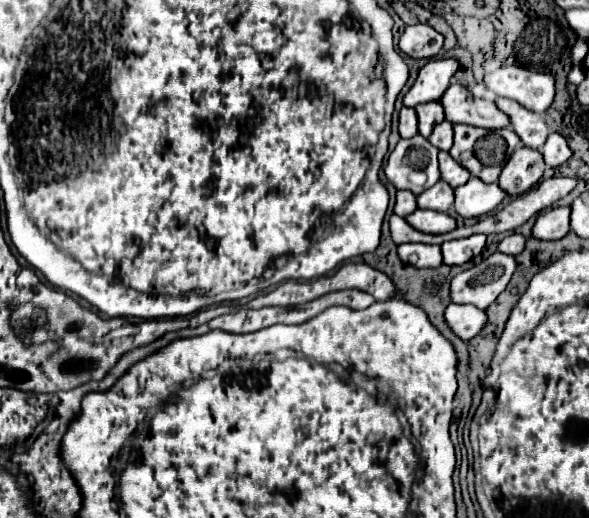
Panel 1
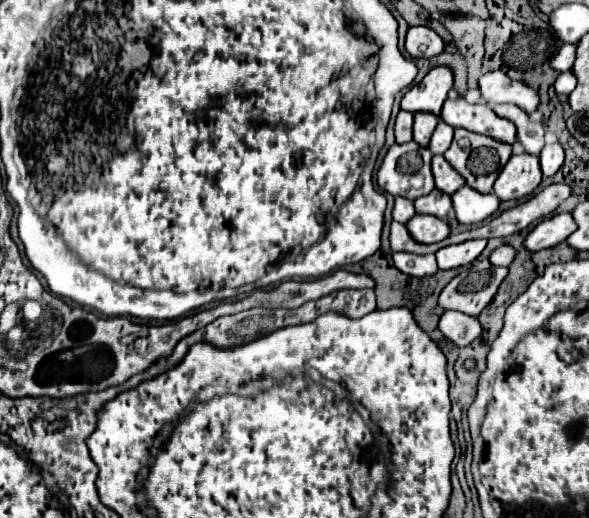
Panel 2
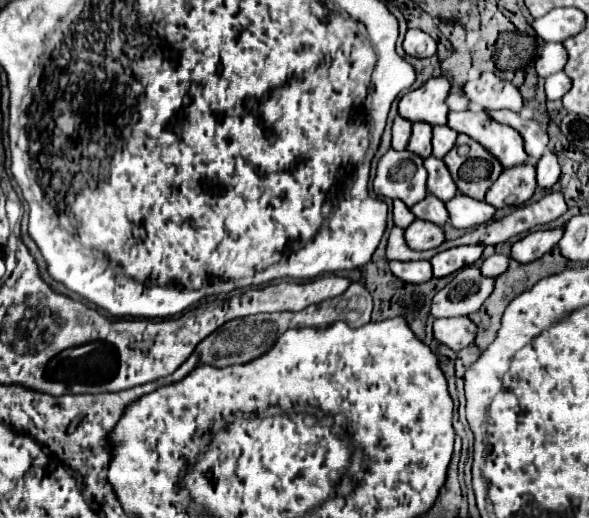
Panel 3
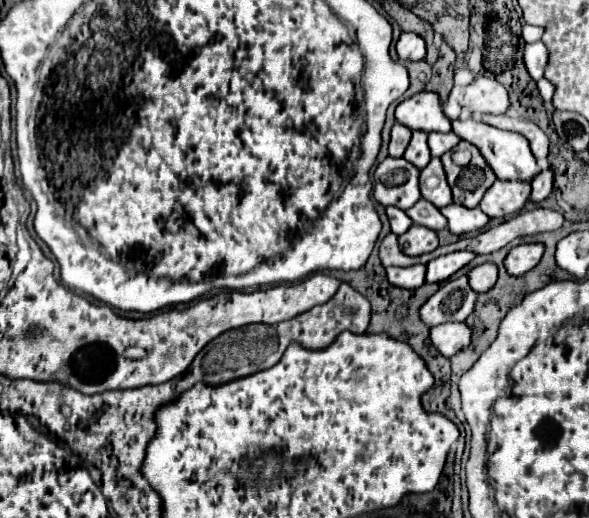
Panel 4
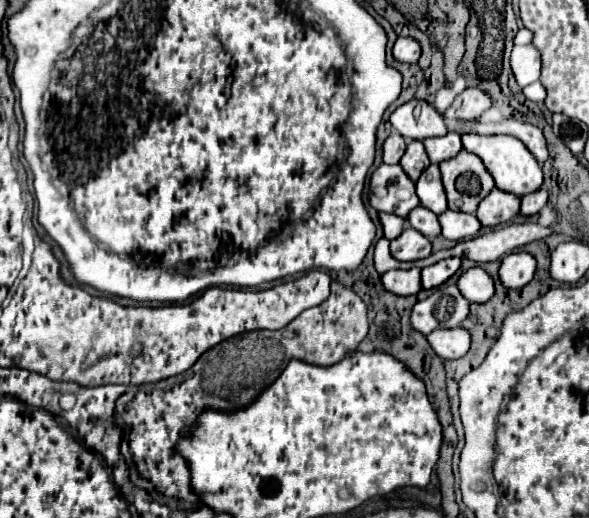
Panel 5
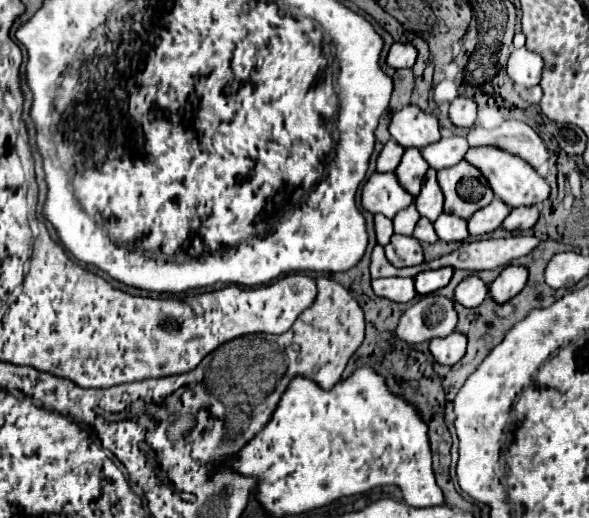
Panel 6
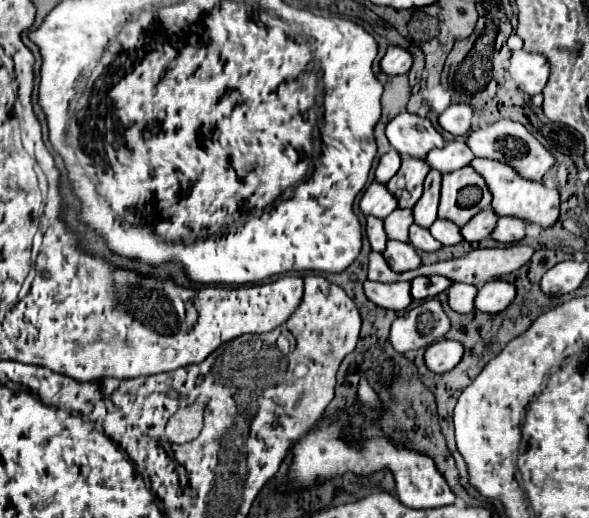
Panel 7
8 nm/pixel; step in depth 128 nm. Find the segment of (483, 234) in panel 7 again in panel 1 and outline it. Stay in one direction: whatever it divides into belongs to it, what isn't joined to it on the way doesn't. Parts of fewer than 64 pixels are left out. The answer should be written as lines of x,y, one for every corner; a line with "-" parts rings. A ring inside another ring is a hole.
522,146
510,156
506,166
502,168
498,186
504,188
504,192
510,196
524,194
542,178
544,170
546,170
546,164
544,164
542,152

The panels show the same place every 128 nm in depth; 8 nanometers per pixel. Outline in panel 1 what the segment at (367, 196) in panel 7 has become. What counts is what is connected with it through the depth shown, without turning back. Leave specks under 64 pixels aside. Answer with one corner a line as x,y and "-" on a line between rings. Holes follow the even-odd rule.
420,134
400,140
388,156
388,164
384,168
386,178
398,190
412,190
414,194
420,194
440,180
436,156
438,150

